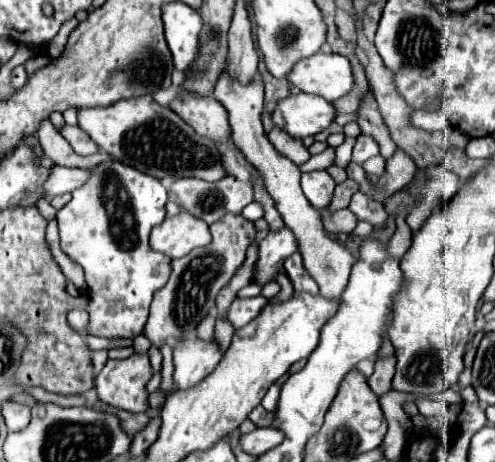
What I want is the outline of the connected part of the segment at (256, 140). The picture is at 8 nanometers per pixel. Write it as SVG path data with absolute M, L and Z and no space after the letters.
M225 67L219 73L213 95L229 113L229 123L231 123L231 131L233 131L231 137L233 137L235 145L241 149L241 153L247 157L247 161L259 171L263 185L267 187L269 195L275 199L275 205L277 205L285 225L295 233L295 237L299 237L299 251L303 253L303 265L307 265L307 271L311 271L311 277L317 281L319 293L323 293L325 297L341 297L341 293L347 285L349 271L351 271L351 261L355 261L355 257L341 243L337 243L329 235L325 235L319 211L311 207L311 203L307 201L307 197L303 195L303 191L299 187L301 173L299 173L297 165L293 161L281 157L275 151L275 147L271 145L271 141L265 137L263 123L261 123L261 111L263 111L263 81L261 81L261 77L255 75L253 81L241 83L239 79L231 77Z

